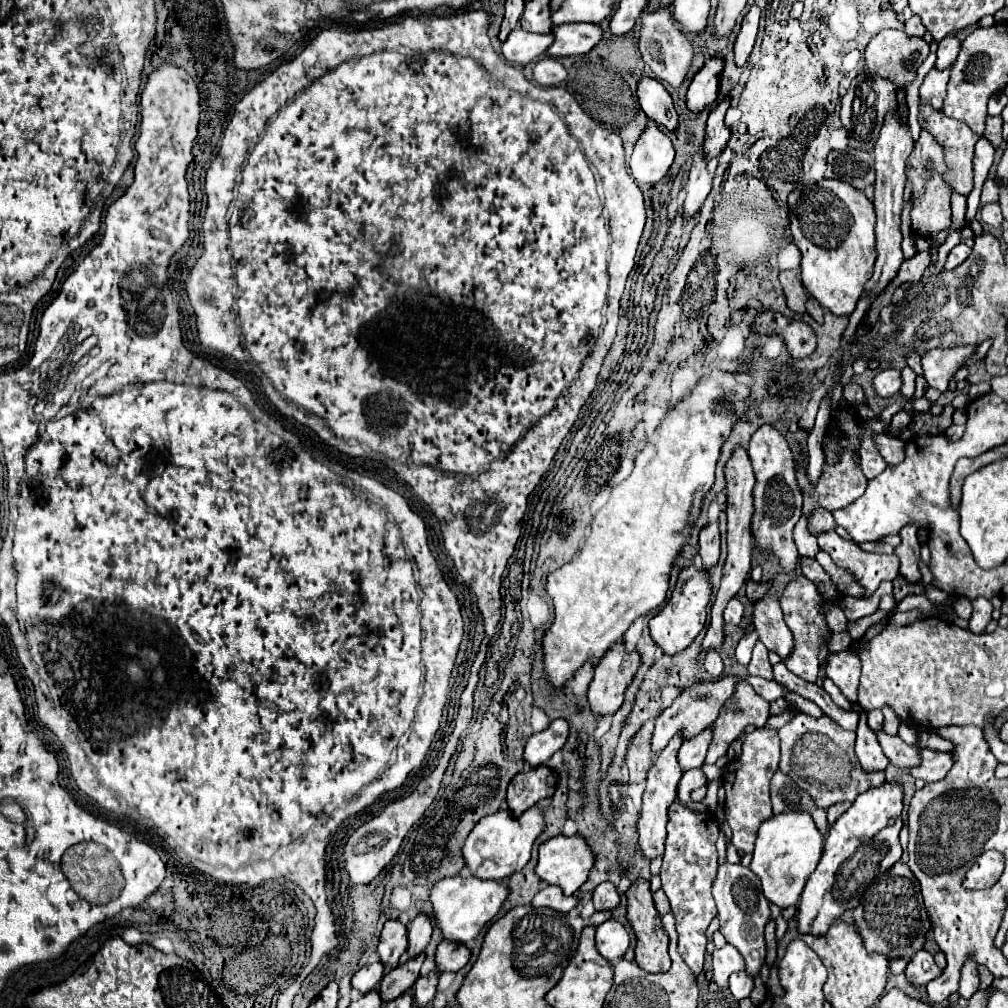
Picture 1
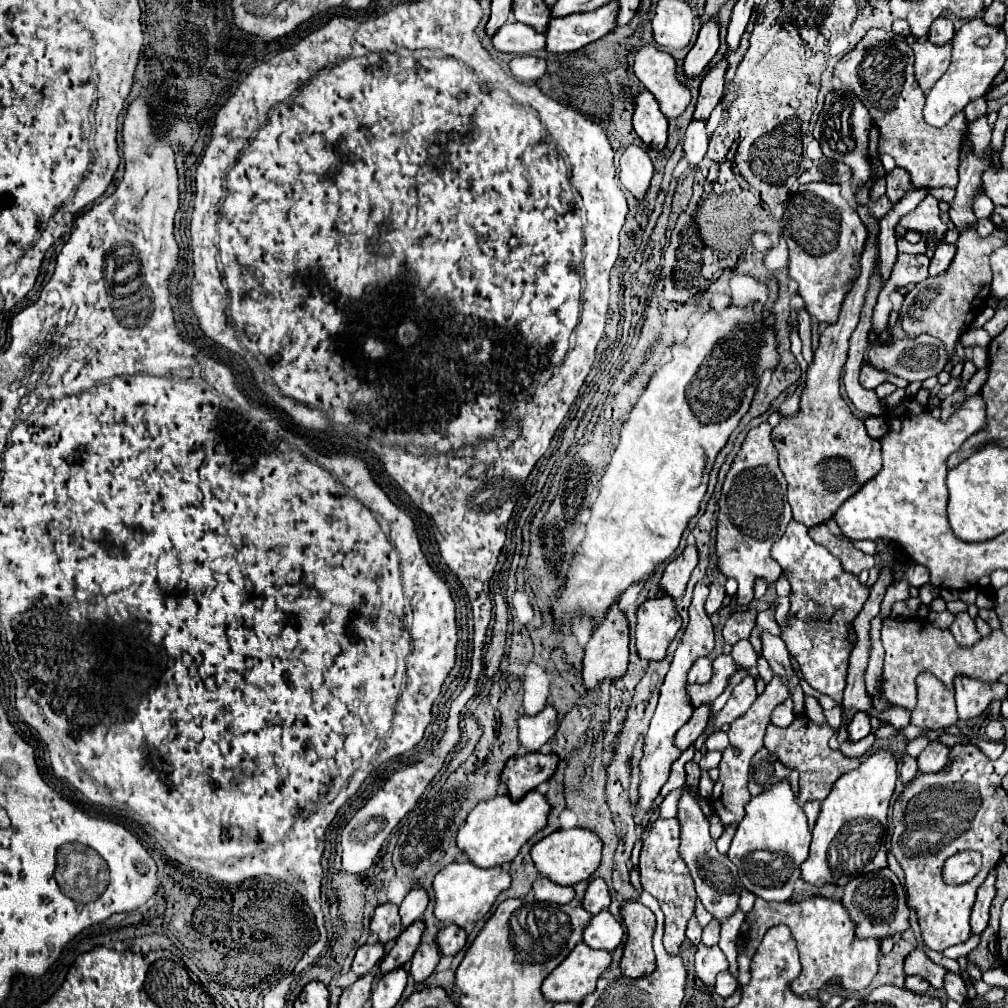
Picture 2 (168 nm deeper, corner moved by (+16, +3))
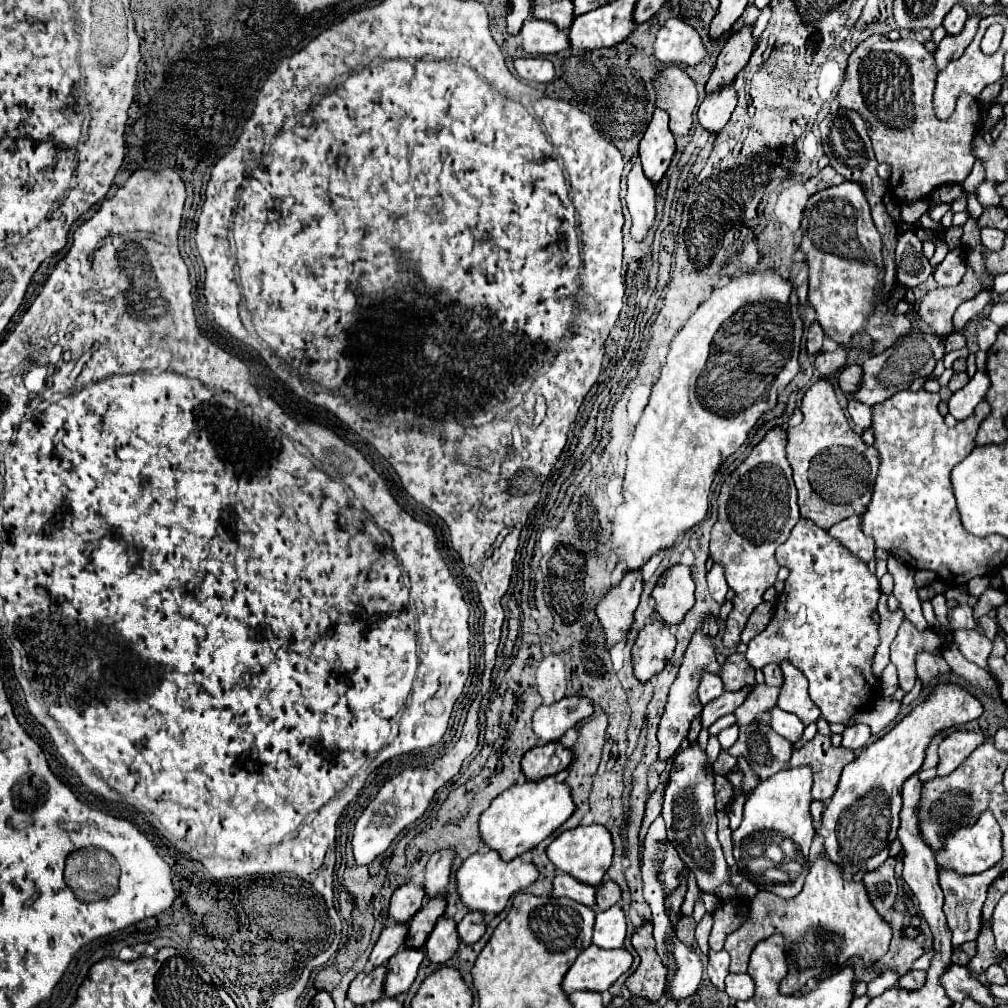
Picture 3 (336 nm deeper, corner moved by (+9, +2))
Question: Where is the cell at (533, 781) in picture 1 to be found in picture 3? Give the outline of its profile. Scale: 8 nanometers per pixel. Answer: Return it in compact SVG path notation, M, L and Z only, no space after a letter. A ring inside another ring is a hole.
M555 741L555 743L547 743L541 747L529 749L523 755L521 769L523 769L523 775L527 777L527 781L541 781L543 777L565 771L571 761L573 761L571 749L567 749L559 741Z

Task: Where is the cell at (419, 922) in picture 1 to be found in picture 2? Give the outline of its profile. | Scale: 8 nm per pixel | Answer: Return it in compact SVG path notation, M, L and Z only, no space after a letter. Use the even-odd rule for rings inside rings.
M414 886L414 888L406 894L404 902L400 904L402 926L406 928L406 926L410 926L412 922L416 922L418 918L422 918L426 906L428 906L428 892L426 892L424 888L420 888L420 886Z

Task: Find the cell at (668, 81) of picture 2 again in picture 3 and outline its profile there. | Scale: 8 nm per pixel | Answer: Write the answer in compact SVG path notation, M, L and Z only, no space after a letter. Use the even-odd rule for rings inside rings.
M665 67L655 77L655 91L657 91L657 107L665 109L671 117L669 129L675 137L687 135L693 123L693 109L697 107L697 85L695 81L681 69L681 67Z

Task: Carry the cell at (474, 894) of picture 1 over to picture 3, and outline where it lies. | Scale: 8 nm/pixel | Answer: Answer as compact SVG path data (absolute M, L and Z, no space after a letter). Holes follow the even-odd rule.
M485 851L485 853L475 853L463 861L463 865L457 869L457 893L459 901L469 909L469 911L479 911L485 917L499 915L511 895L517 891L529 887L537 879L539 871L535 869L533 863L523 863L521 857L513 861L501 861L501 857L495 851Z

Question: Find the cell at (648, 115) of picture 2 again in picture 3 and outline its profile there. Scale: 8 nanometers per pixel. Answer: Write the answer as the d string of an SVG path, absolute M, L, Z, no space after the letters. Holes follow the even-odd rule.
M657 107L639 145L639 159L643 163L647 179L659 183L671 163L673 153L675 153L675 137L669 131L667 111Z

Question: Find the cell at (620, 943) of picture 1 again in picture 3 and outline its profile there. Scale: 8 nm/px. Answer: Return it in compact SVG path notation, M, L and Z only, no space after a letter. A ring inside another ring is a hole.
M613 905L607 911L597 913L595 931L593 931L593 943L601 949L619 949L623 947L627 933L625 913L619 905Z

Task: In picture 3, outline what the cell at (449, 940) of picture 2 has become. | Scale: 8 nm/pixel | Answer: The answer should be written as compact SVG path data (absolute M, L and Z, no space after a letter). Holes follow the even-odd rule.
M467 913L463 917L463 921L457 925L457 931L459 931L459 939L463 943L475 943L481 939L481 935L485 933L485 923L483 923L483 915L481 913Z

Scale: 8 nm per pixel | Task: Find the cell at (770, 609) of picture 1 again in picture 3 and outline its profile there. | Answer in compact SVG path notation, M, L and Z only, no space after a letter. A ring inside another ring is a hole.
M781 661L779 667L783 671L783 685L779 691L777 707L781 707L787 713L795 713L805 725L817 721L821 713L807 693L805 675L797 667L793 667L789 661Z

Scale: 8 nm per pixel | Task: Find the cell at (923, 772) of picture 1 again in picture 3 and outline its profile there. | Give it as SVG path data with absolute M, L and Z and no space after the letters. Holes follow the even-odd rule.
M955 731L949 737L945 737L939 745L937 775L945 777L953 773L971 755L971 751L979 747L983 741L985 741L985 735L975 731Z

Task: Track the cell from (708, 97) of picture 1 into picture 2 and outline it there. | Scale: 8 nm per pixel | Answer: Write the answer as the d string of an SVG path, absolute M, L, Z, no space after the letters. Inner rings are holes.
M710 18L708 22L702 24L698 32L698 40L684 60L684 72L688 76L702 74L706 64L714 58L718 50L718 34L720 34L720 22L716 18Z

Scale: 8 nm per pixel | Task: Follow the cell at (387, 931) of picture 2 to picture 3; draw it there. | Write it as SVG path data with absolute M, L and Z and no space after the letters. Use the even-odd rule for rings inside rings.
M411 883L401 885L393 897L391 897L391 905L389 905L389 917L395 923L407 923L423 905L423 887L415 887Z

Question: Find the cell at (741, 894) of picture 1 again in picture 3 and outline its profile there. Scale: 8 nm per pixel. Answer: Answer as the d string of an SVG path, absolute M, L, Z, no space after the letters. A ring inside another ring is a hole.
M691 745L673 759L661 815L667 825L667 837L675 845L687 869L695 873L701 891L717 895L721 885L731 885L731 867L727 865L721 843L717 839L713 771L705 769L705 753L699 749L699 745Z

